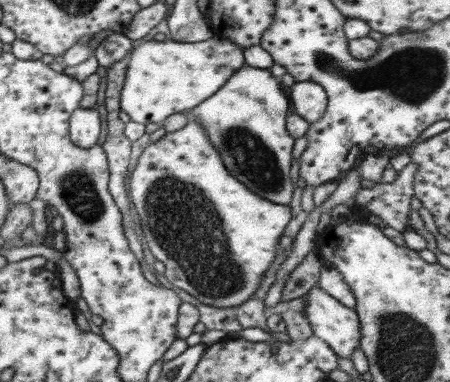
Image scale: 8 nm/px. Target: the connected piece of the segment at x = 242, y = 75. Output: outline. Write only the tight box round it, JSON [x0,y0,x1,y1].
[188,64,294,205]

